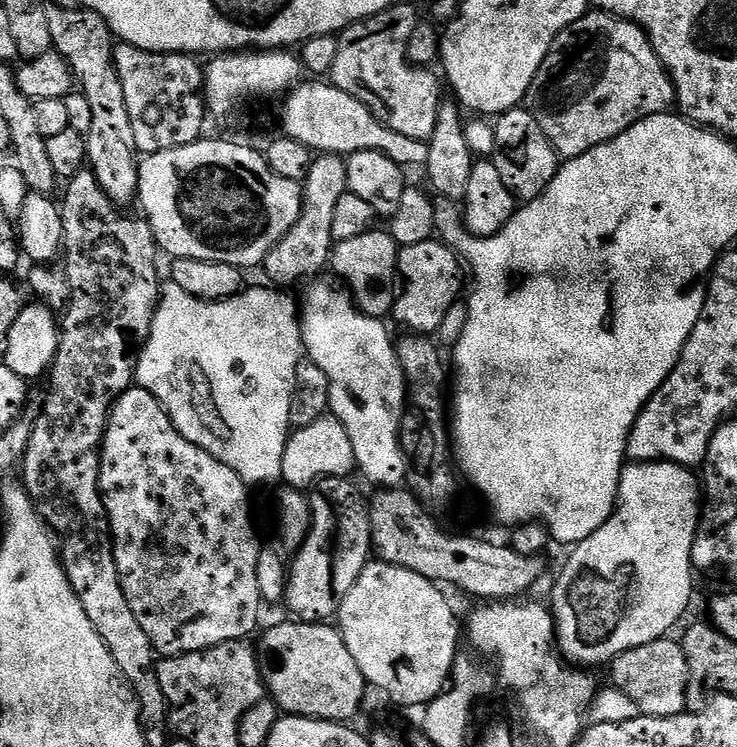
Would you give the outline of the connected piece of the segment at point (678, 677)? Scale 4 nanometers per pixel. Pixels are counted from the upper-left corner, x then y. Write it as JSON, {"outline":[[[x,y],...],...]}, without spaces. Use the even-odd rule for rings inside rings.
{"outline":[[[672,639],[646,642],[646,646],[626,650],[611,661],[611,683],[619,692],[626,693],[643,715],[680,716],[689,707],[690,677],[684,645],[679,639]]]}

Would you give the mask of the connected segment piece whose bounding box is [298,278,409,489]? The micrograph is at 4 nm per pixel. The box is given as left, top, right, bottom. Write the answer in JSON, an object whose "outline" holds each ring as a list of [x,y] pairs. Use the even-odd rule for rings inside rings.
{"outline":[[[316,278],[311,281],[303,289],[304,304],[299,309],[300,318],[300,339],[302,341],[303,351],[306,353],[307,359],[313,360],[318,366],[322,366],[322,371],[326,373],[326,378],[330,378],[330,402],[328,403],[331,415],[336,417],[338,422],[342,422],[342,426],[346,426],[346,434],[350,434],[350,446],[354,446],[354,458],[356,459],[356,468],[366,479],[372,484],[380,484],[381,489],[398,488],[405,483],[408,475],[409,461],[406,459],[406,453],[402,445],[400,445],[400,423],[404,417],[404,406],[408,403],[408,383],[404,380],[404,371],[400,365],[400,359],[396,353],[396,345],[394,336],[388,333],[388,328],[383,319],[375,316],[368,316],[361,312],[357,307],[355,300],[352,298],[351,292],[339,279],[324,280],[325,278]]]}

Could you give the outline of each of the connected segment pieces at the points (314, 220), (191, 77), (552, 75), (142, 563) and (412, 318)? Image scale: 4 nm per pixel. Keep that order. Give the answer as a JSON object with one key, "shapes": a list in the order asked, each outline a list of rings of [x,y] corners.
{"shapes":[[[[320,154],[313,159],[310,174],[306,174],[303,185],[304,205],[300,211],[298,222],[290,226],[290,230],[266,254],[262,272],[269,276],[271,283],[280,290],[292,290],[295,284],[303,285],[313,278],[319,277],[323,268],[329,267],[332,258],[334,241],[333,219],[338,198],[348,191],[346,178],[346,160],[343,155]]],[[[116,44],[114,62],[118,78],[122,78],[137,153],[174,150],[205,135],[204,68],[196,60],[199,59],[192,54],[147,52],[133,44]]],[[[599,10],[585,12],[578,22],[554,38],[538,74],[534,74],[530,82],[526,97],[528,112],[538,118],[538,126],[542,126],[546,138],[550,138],[554,150],[564,160],[578,158],[594,150],[594,146],[602,146],[618,138],[618,134],[639,120],[665,115],[675,102],[676,88],[643,28],[620,16],[611,16]]],[[[139,386],[126,389],[116,399],[112,413],[108,415],[108,429],[104,431],[104,445],[100,447],[100,496],[104,499],[104,509],[108,515],[108,526],[112,537],[112,549],[118,566],[118,578],[122,582],[122,594],[126,594],[126,602],[130,602],[130,611],[134,619],[142,626],[146,638],[154,646],[157,657],[181,656],[194,650],[206,650],[210,646],[218,646],[231,640],[248,640],[260,620],[262,601],[258,590],[258,558],[262,541],[256,537],[256,524],[252,521],[252,504],[248,501],[249,485],[242,477],[234,474],[230,466],[218,462],[214,454],[194,446],[170,422],[166,410],[150,394],[150,390]]],[[[436,238],[401,247],[398,276],[402,281],[402,291],[396,297],[394,320],[409,333],[436,334],[450,306],[461,299],[460,264],[462,268],[461,257]]]]}

